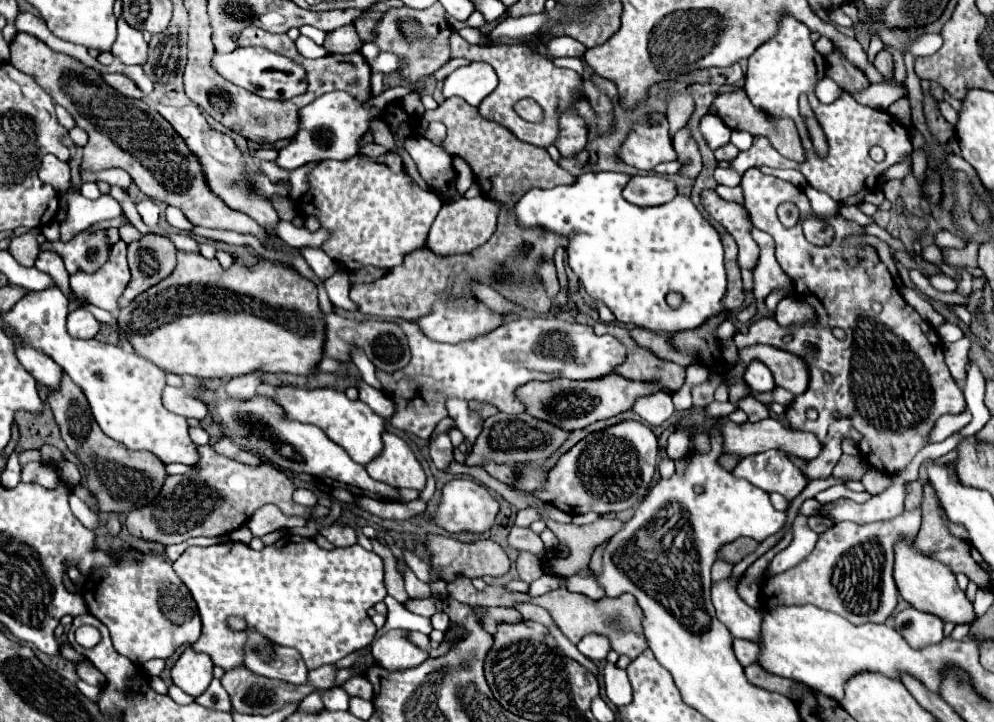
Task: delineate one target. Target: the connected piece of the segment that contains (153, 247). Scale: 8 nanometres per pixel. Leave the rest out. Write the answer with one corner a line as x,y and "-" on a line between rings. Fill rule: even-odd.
146,233
140,241
130,243
128,265
132,271
132,281
128,283
124,297
132,301
136,295
166,279
176,267
176,253
178,249
174,243
156,233

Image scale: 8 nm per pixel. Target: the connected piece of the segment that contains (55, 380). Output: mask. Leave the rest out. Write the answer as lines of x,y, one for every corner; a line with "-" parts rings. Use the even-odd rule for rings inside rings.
22,347
22,349
18,349
18,359
26,367
26,371
40,385
46,385
50,391
60,387
62,369
48,355
44,355
44,353
40,353
40,351
32,349
32,347

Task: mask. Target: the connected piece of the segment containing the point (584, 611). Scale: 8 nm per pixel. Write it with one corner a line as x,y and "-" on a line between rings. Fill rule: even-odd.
558,585
558,589
554,589
552,593
540,595
534,599
536,605
544,607
554,623
560,627
560,631
576,645
584,635
588,633
598,633
610,639
612,649
618,655
628,655
630,659
636,659
644,649
648,649
648,641
644,637
644,629
642,629
642,615
640,607
636,605
636,599
630,593
624,593
620,597
602,597
600,601
592,601
590,597
584,597
580,593
572,593
568,589
564,589
564,585

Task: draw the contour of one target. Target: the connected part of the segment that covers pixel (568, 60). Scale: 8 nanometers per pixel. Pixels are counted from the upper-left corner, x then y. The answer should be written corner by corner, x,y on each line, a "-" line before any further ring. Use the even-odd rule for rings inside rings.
574,57
554,58
553,63
557,67
576,70
576,72
583,78
584,74
583,64
579,58

